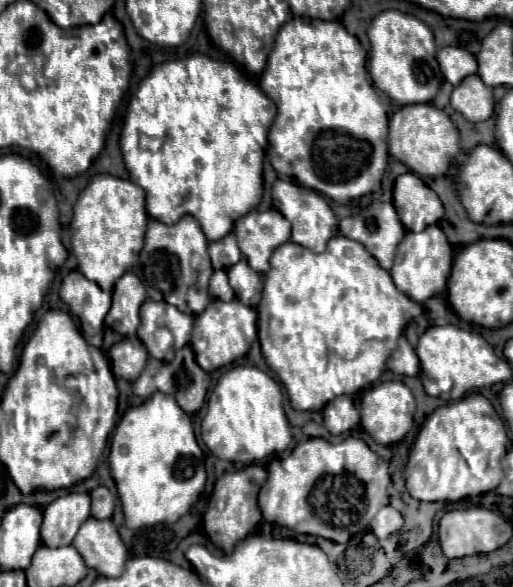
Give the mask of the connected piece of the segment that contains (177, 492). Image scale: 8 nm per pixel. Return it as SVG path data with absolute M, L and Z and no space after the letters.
M155 393L121 417L113 433L109 465L129 529L175 523L205 487L203 451L197 445L191 417L179 409L175 397L165 393Z

